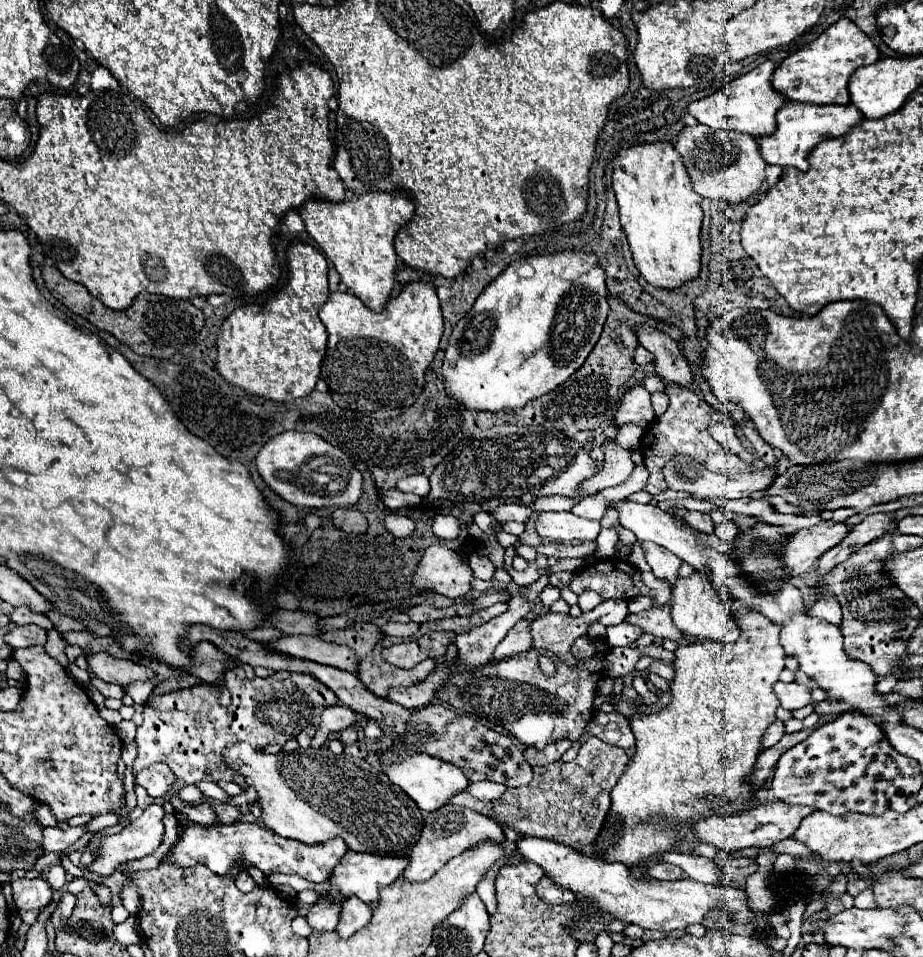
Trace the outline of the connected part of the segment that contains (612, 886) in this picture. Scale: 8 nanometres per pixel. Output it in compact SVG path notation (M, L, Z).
M519 837L515 845L523 859L539 865L545 877L555 881L559 887L571 889L575 895L591 901L599 911L619 921L635 923L643 929L657 929L657 931L685 929L687 925L701 923L705 913L709 909L715 909L723 899L727 901L735 923L747 923L757 919L757 915L747 905L745 891L739 891L739 889L721 889L693 879L679 879L679 881L637 879L633 877L631 869L625 867L623 863L607 863L603 859L597 859L595 855L587 855L569 845L553 843L549 839Z

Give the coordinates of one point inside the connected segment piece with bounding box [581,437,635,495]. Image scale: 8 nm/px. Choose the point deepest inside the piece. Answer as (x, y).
(618, 465)

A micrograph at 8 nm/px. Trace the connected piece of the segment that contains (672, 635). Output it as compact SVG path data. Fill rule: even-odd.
M663 605L663 607L655 607L649 611L641 611L635 615L627 615L625 623L637 625L641 627L645 633L659 637L659 639L673 639L679 641L683 637L683 633L675 627L675 623L671 621L671 605Z

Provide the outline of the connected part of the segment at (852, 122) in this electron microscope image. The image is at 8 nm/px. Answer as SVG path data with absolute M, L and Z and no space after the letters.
M789 101L777 111L777 129L773 135L759 137L759 151L761 157L771 165L781 167L797 167L799 171L807 169L807 155L813 147L825 139L841 137L845 131L851 131L861 123L863 115L853 105L815 105L815 103L797 103Z

